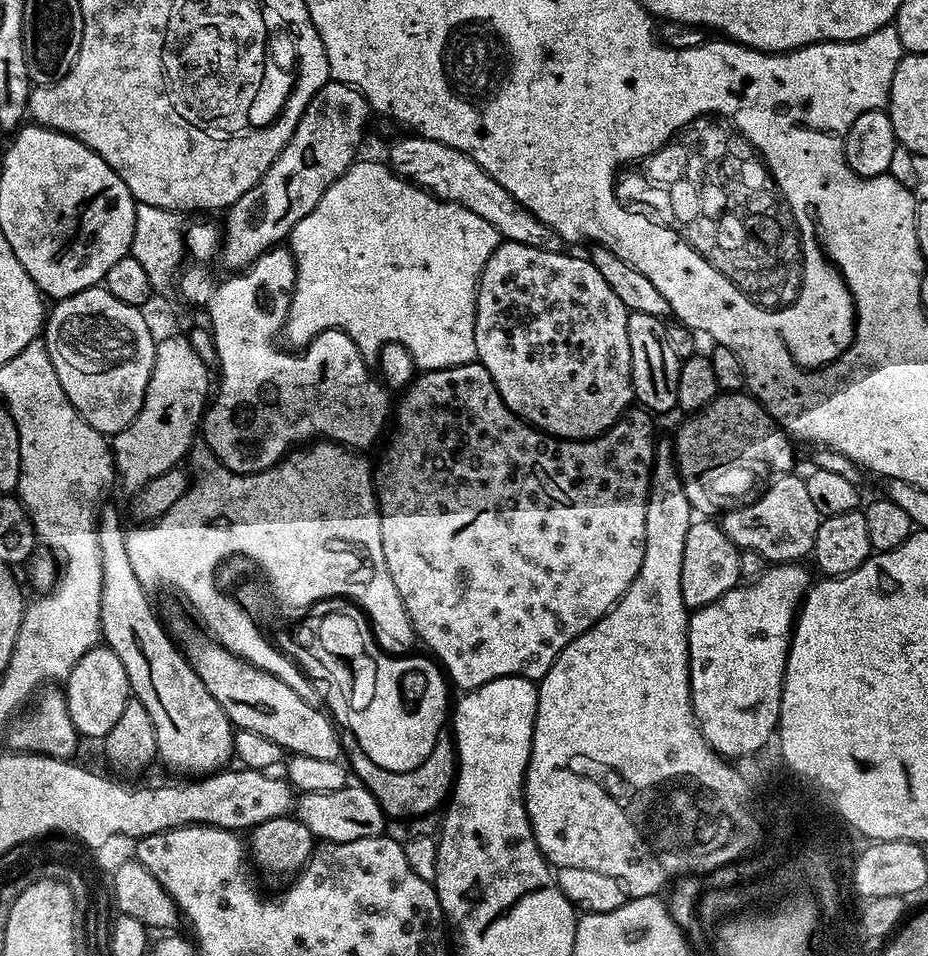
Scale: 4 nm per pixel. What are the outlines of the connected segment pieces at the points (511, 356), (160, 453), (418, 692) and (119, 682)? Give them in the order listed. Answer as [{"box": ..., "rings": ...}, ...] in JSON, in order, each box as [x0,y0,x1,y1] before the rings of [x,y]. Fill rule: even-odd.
[{"box":[474,240,634,440],"rings":[[[504,240],[494,250],[480,276],[480,286],[476,290],[476,321],[474,322],[474,346],[476,360],[490,374],[498,394],[506,406],[515,412],[521,420],[527,420],[534,428],[547,432],[561,440],[590,440],[602,436],[619,422],[621,416],[634,404],[632,390],[632,359],[630,358],[630,334],[628,333],[628,308],[622,306],[618,294],[610,290],[606,278],[594,270],[591,259],[579,260],[576,256],[567,256],[567,251],[547,252],[544,248],[526,246],[522,242]]]},{"box":[115,336,210,490],"rings":[[[172,336],[169,340],[161,339],[156,346],[156,353],[154,354],[154,370],[150,374],[150,382],[146,386],[146,394],[144,395],[144,401],[142,402],[142,410],[138,410],[138,414],[134,418],[134,422],[130,422],[130,426],[126,426],[122,431],[117,432],[116,435],[120,437],[120,456],[128,456],[128,460],[117,460],[115,467],[119,467],[124,464],[124,468],[128,468],[128,478],[122,482],[125,489],[139,490],[144,485],[150,483],[154,478],[158,478],[162,474],[166,474],[166,470],[177,467],[181,463],[180,459],[187,454],[192,448],[192,439],[197,439],[198,425],[201,423],[202,417],[206,411],[206,401],[210,396],[210,388],[208,392],[208,368],[200,361],[200,356],[196,353],[196,348],[187,340],[184,336]]]},{"box":[347,654,450,772],"rings":[[[377,654],[376,664],[368,664],[368,668],[364,668],[364,672],[360,672],[360,680],[355,680],[355,683],[355,701],[350,712],[352,721],[347,727],[358,738],[358,742],[362,742],[362,750],[366,750],[366,754],[370,754],[370,758],[374,758],[374,762],[378,762],[378,766],[382,766],[386,770],[408,772],[412,768],[418,767],[432,753],[432,747],[436,745],[436,737],[440,735],[445,727],[444,719],[447,716],[449,719],[450,716],[450,700],[448,704],[448,688],[450,689],[450,684],[442,671],[441,665],[432,658],[429,658],[429,660],[419,660],[418,657],[414,657],[413,660],[407,660],[407,658],[404,660],[391,660],[386,654]]]},{"box":[66,646,130,742],"rings":[[[106,646],[91,648],[82,654],[66,679],[66,695],[70,718],[74,722],[77,733],[81,737],[89,736],[96,742],[103,741],[110,730],[114,730],[114,722],[122,718],[122,710],[126,710],[126,702],[130,698],[126,666],[122,666],[122,658],[114,654]]]}]

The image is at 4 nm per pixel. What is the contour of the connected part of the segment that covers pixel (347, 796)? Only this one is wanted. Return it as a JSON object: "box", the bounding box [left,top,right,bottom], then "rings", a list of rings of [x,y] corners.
{"box":[294,786,386,844],"rings":[[[347,786],[330,792],[303,793],[295,801],[294,815],[302,821],[317,841],[329,844],[342,842],[358,842],[358,838],[374,838],[383,836],[386,832],[386,817],[382,806],[362,786]]]}

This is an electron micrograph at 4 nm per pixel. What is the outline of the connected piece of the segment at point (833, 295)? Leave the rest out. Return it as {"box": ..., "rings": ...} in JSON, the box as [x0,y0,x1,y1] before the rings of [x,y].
{"box":[776,236,856,370],"rings":[[[812,236],[803,244],[809,255],[809,274],[805,276],[803,296],[796,307],[790,307],[778,318],[776,327],[796,363],[815,370],[839,360],[852,344],[856,332],[856,305],[839,269],[828,259],[820,244],[812,244]]]}

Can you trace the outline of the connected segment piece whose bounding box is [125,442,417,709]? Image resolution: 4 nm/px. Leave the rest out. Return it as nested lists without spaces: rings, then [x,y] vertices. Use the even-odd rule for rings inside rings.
[[[316,442],[289,453],[266,471],[236,473],[225,467],[205,445],[198,446],[192,454],[194,477],[186,494],[178,498],[159,520],[146,525],[136,524],[125,531],[130,564],[145,589],[177,588],[196,607],[197,614],[208,623],[207,631],[224,648],[249,664],[274,674],[318,709],[325,707],[321,689],[314,680],[304,680],[304,676],[292,668],[291,661],[285,661],[256,633],[254,622],[258,618],[268,618],[268,612],[291,609],[291,604],[297,604],[297,609],[303,610],[318,600],[329,598],[329,593],[345,592],[358,596],[362,606],[371,609],[375,624],[386,638],[387,648],[411,645],[417,634],[406,614],[406,606],[402,606],[402,598],[398,598],[398,590],[394,590],[390,570],[386,570],[386,558],[382,558],[380,509],[374,491],[374,468],[368,465],[364,457],[367,455],[349,450],[339,442]],[[230,554],[255,557],[257,563],[267,569],[268,575],[274,577],[272,584],[262,580],[262,568],[254,567],[253,575],[243,576],[248,586],[242,590],[242,600],[232,597],[223,586],[216,585],[220,572],[216,564],[225,560],[230,568]]]

